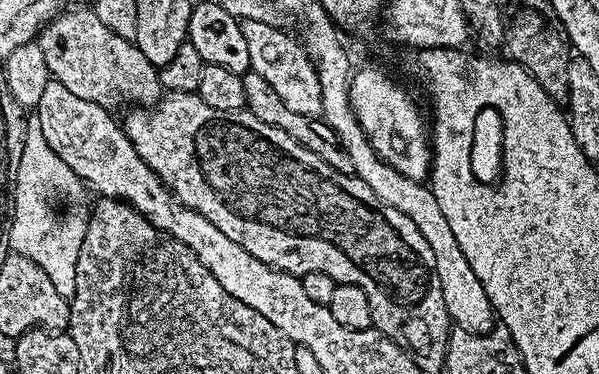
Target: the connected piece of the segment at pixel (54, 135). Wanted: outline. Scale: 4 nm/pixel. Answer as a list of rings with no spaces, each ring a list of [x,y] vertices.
[[[48,80],[45,92],[41,92],[41,100],[37,107],[37,117],[41,124],[41,132],[45,132],[45,140],[49,140],[49,148],[73,168],[73,172],[82,178],[88,187],[91,186],[106,198],[122,199],[141,213],[159,230],[171,235],[194,252],[201,264],[209,269],[217,281],[229,292],[256,310],[264,323],[267,322],[280,335],[289,337],[300,347],[308,346],[311,350],[319,350],[323,346],[323,326],[336,325],[328,307],[309,300],[302,281],[283,270],[274,269],[261,260],[254,258],[245,248],[229,240],[217,224],[205,220],[196,210],[184,206],[171,189],[162,182],[137,156],[133,144],[118,121],[111,119],[112,111],[96,102],[81,100],[81,96],[73,96],[69,88],[60,82]]]

